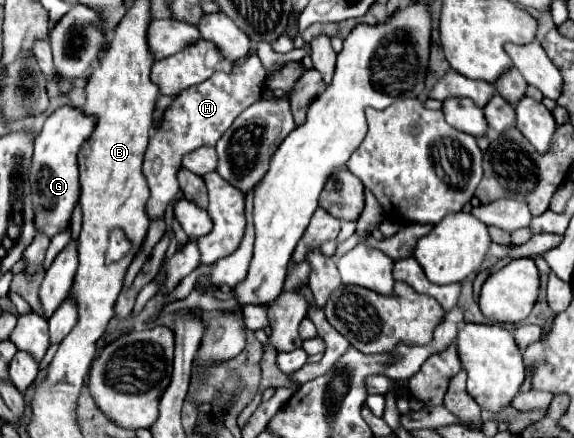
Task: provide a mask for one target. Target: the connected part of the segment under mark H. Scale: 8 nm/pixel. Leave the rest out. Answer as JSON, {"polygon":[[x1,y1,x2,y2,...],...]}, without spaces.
{"polygon":[[249,55,245,63,235,63,233,73,217,73,177,95,177,99,165,111,165,125,151,135,143,159,143,173,151,191,145,205,149,221,163,219,169,201,179,193,177,167,181,163,181,157,201,145,215,145,219,137,231,127,235,117,251,103,261,99,263,87,265,71,261,67,261,61,257,55]]}

